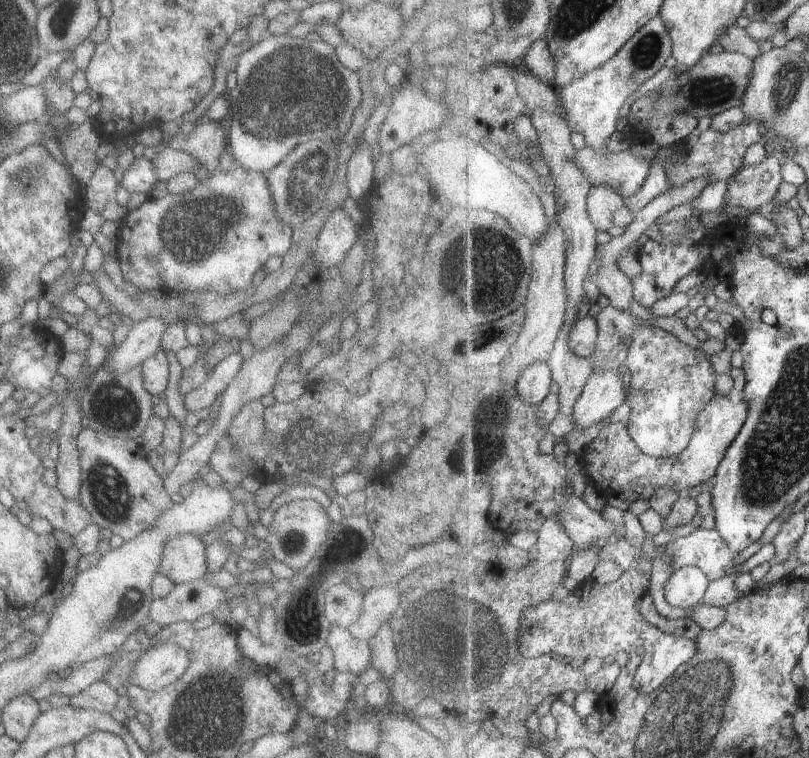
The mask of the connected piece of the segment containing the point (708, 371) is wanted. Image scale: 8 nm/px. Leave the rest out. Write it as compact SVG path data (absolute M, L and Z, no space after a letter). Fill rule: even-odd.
M655 324L649 328L639 328L631 346L624 369L631 371L632 381L628 390L628 403L631 407L628 419L628 428L633 441L651 457L670 458L677 457L687 449L696 433L697 418L705 411L705 408L715 400L715 382L717 372L713 370L709 355L703 350L692 348L671 332L661 330Z

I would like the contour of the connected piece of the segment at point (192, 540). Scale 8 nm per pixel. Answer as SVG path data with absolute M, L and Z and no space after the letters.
M182 533L163 544L156 573L181 583L201 579L207 570L205 559L206 539Z

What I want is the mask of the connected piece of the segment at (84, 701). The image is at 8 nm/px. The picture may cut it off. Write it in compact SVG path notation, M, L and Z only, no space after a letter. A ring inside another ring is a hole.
M96 681L69 697L68 705L72 708L89 709L107 714L116 706L117 700L118 695L109 684Z

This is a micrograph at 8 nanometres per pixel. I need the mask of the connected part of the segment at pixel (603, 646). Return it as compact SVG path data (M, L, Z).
M636 565L630 566L614 583L601 585L593 580L578 584L566 599L559 602L549 600L527 608L521 618L521 630L519 634L520 654L525 658L538 658L543 655L563 657L566 660L573 658L593 659L600 658L605 662L610 661L617 652L635 653L643 650L644 657L641 665L636 670L634 689L641 694L651 694L655 688L661 686L663 680L670 678L677 668L693 660L699 652L699 644L692 642L683 636L674 636L663 633L661 628L649 624L645 616L637 610L637 602L649 595L652 579L650 574L641 572Z

